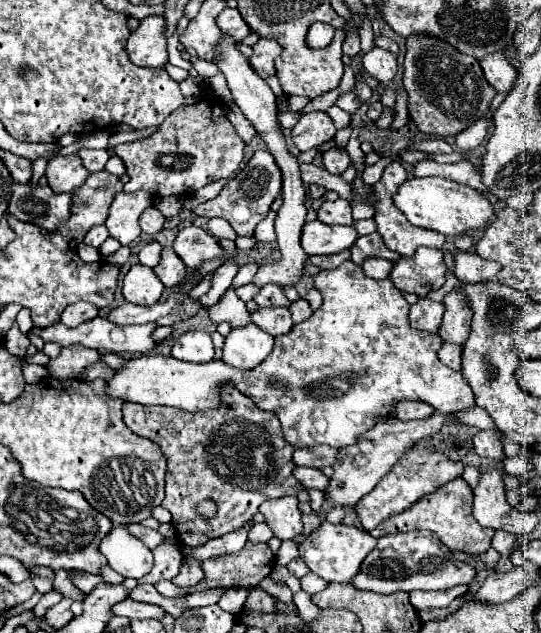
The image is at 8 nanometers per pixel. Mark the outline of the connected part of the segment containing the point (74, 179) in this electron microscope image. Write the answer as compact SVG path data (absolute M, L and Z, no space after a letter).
M58 155L48 161L46 167L46 179L54 193L74 193L80 189L90 171L82 165L82 159L78 155Z

